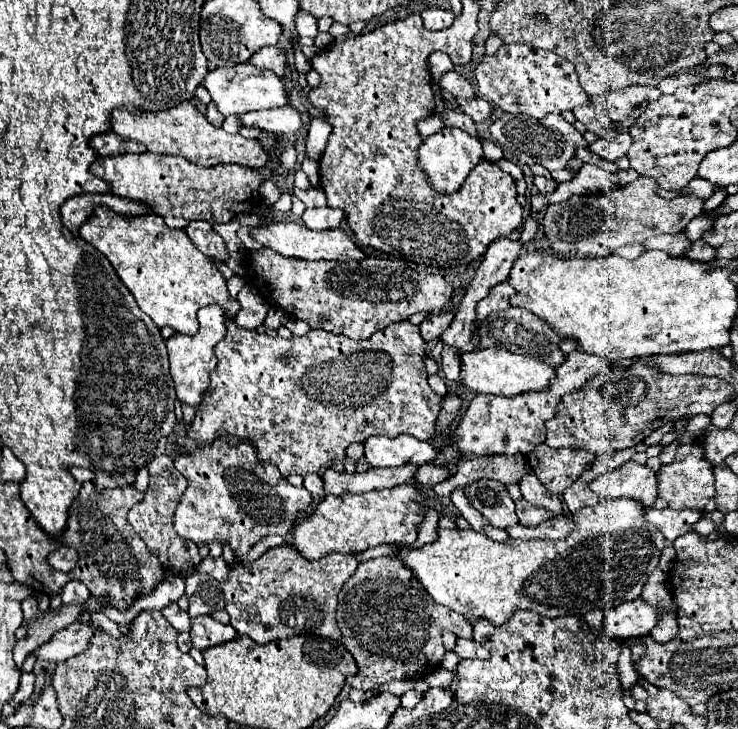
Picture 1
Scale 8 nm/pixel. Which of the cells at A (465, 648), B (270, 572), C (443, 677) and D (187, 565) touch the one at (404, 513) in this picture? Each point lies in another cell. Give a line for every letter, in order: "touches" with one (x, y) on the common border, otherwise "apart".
A: apart
B: touches (321, 557)
C: apart
D: apart

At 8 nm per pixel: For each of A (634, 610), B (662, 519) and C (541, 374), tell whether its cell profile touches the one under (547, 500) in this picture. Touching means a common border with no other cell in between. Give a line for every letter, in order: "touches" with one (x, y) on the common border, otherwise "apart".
A: apart
B: apart
C: apart

